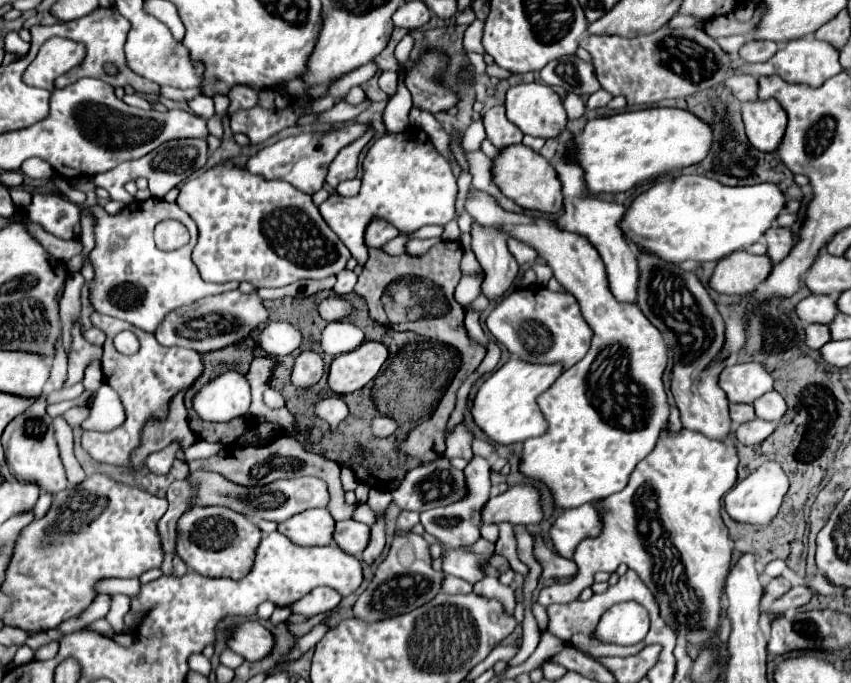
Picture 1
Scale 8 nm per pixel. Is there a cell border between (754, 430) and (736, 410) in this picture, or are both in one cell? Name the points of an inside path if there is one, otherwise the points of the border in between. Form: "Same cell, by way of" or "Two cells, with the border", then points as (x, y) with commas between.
Two cells, with the border (733, 429), (736, 429), (739, 425), (742, 425), (743, 423), (748, 423), (749, 421), (752, 421), (756, 418)

